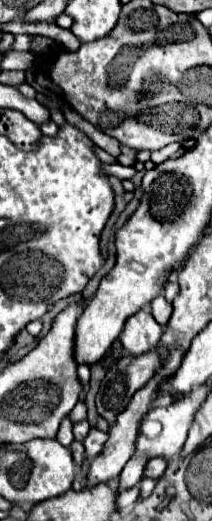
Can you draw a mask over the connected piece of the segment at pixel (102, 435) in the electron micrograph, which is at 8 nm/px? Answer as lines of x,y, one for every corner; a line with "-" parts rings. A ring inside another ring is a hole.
92,429
92,431
88,433
88,437
84,439
86,455
88,455
90,459
92,459
92,457
96,457
96,455
102,451
102,447
104,447
106,439
108,439
108,433
106,433
106,431
98,431
98,429

